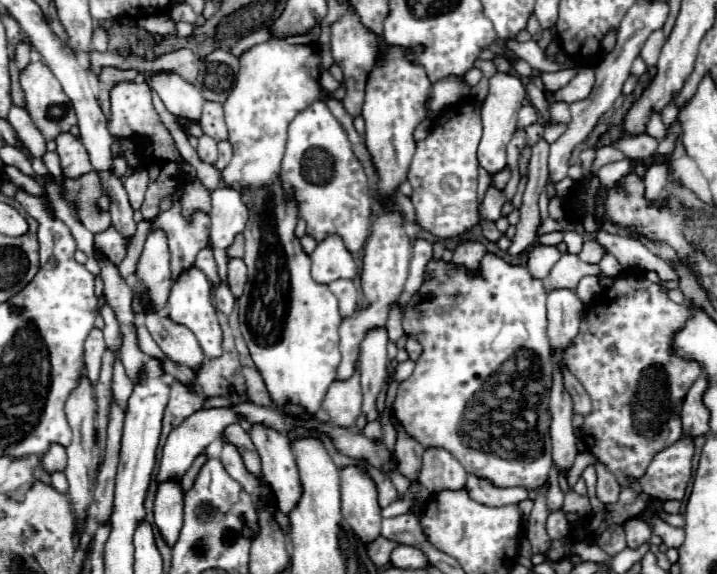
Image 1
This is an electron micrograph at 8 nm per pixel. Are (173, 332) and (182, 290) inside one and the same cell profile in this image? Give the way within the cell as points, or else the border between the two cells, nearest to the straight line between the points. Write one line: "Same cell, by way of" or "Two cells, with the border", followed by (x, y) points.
Two cells, with the border (163, 312), (166, 316), (171, 316), (172, 322), (182, 323), (188, 327), (188, 330), (192, 331), (192, 334), (195, 334), (206, 358)

